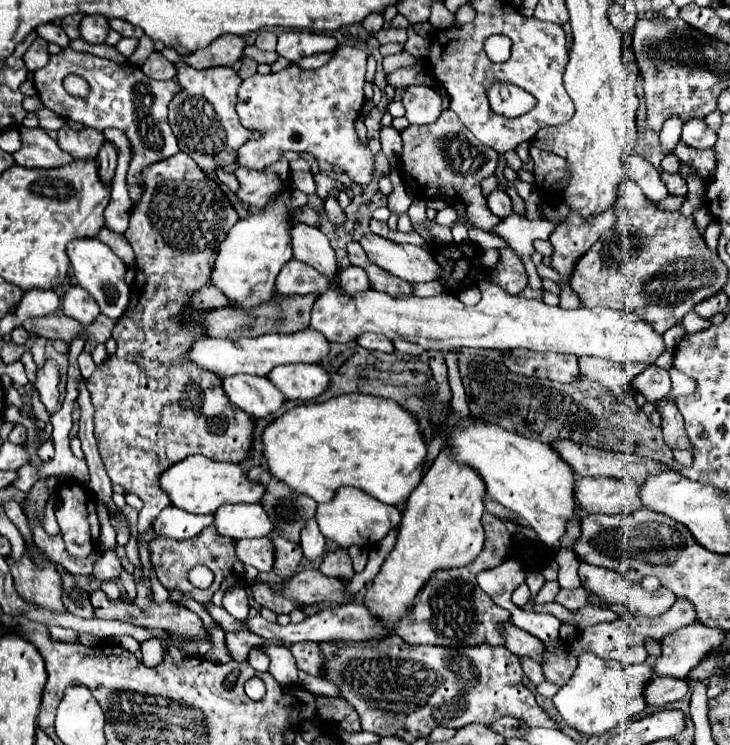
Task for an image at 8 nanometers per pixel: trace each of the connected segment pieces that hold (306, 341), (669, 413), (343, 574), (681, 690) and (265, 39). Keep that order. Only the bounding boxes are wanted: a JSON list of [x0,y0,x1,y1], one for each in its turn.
[[188,327,330,377],[654,399,690,449],[320,547,354,579],[646,677,688,707],[256,31,276,51]]

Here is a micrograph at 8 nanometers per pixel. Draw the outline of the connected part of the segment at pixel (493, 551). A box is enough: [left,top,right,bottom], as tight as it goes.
[396,511,512,647]

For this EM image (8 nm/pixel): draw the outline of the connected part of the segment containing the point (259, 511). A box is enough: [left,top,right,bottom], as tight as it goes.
[214,503,276,539]

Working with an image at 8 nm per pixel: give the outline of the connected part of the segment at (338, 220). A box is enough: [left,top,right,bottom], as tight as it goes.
[324,197,346,227]

